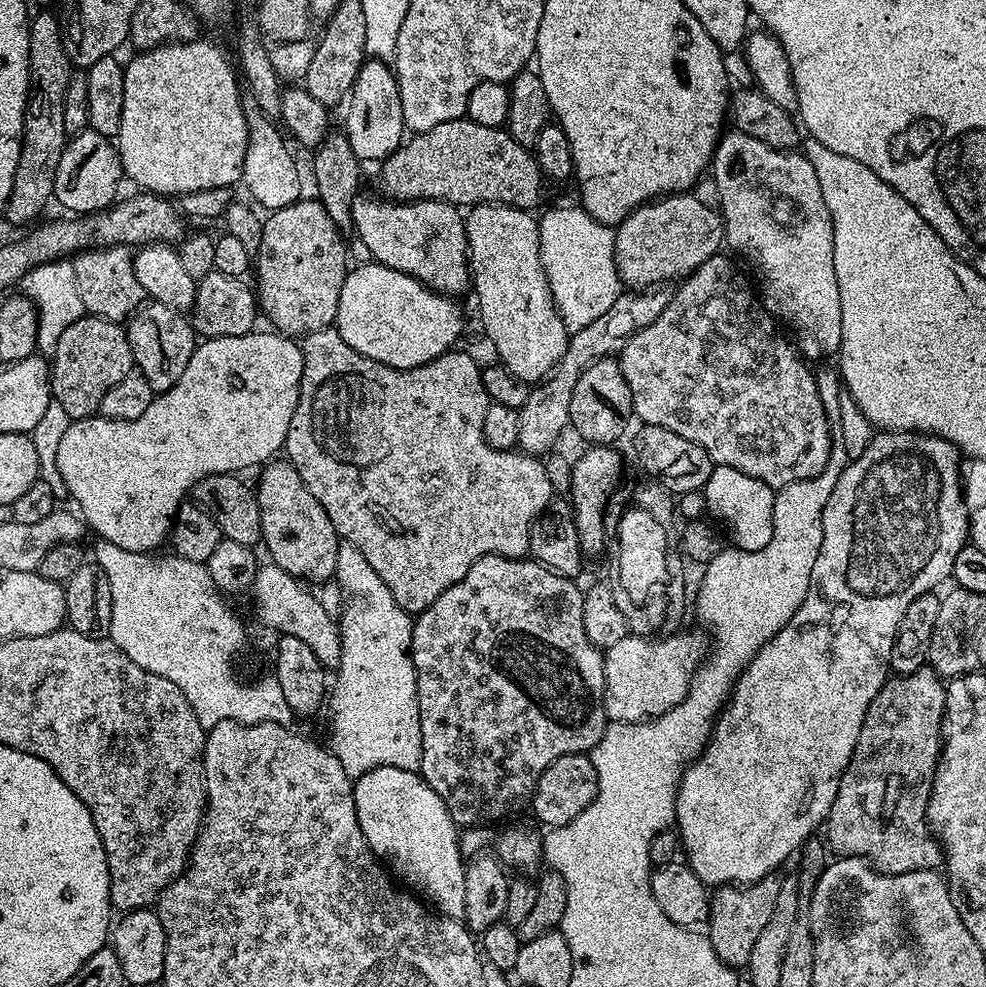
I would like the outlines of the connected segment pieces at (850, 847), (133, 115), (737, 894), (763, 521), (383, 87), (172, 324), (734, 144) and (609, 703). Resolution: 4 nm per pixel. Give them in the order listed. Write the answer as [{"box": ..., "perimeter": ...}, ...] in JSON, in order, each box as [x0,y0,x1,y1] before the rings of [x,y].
[{"box":[826,666,945,876],"perimeter":[[[925,666],[909,676],[893,675],[884,683],[884,688],[878,690],[874,702],[870,702],[854,754],[842,774],[834,806],[826,821],[826,844],[837,857],[857,856],[860,860],[867,860],[877,872],[891,876],[936,870],[945,863],[942,844],[928,827],[928,799],[932,793],[936,764],[940,761],[945,687],[942,677],[931,666]]]},{"box":[114,40,247,194],"perimeter":[[[188,40],[162,44],[159,48],[149,48],[136,54],[132,61],[124,64],[124,85],[126,91],[122,93],[122,126],[114,137],[116,151],[120,153],[120,164],[124,168],[124,175],[133,180],[137,189],[157,194],[183,194],[210,190],[211,188],[232,188],[241,179],[243,158],[247,150],[247,124],[243,117],[242,102],[240,101],[241,81],[236,81],[237,69],[228,61],[228,56],[216,44],[208,40]]]},{"box":[706,874,782,970],"perimeter":[[[773,874],[762,878],[756,884],[720,886],[715,889],[710,900],[710,917],[706,922],[706,935],[714,946],[718,958],[722,958],[724,964],[729,964],[737,970],[747,965],[750,953],[754,950],[754,942],[758,942],[766,922],[770,922],[770,914],[774,914],[774,906],[778,906],[778,892],[782,883],[781,877],[778,877],[779,875]]]},{"box":[702,464,776,552],"perimeter":[[[717,464],[713,467],[710,478],[704,483],[702,491],[708,507],[707,515],[717,525],[725,524],[728,527],[728,536],[732,539],[729,541],[735,547],[747,552],[757,552],[767,546],[774,530],[772,519],[776,492],[770,486],[766,486],[766,482],[750,478],[750,474],[742,474],[742,470]]]},{"box":[346,58,406,162],"perimeter":[[[380,58],[365,59],[346,100],[346,109],[348,108],[346,135],[354,154],[361,162],[384,161],[390,153],[400,147],[406,136],[396,73],[389,65],[387,68],[384,64],[387,63]]]},{"box":[126,302,198,394],"perimeter":[[[145,302],[132,313],[126,331],[135,371],[140,372],[146,382],[150,382],[153,394],[170,390],[170,386],[182,378],[198,343],[198,333],[192,327],[191,319],[183,312],[175,312],[170,306]]]},{"box":[710,130,842,362],"perimeter":[[[739,130],[730,132],[721,135],[710,165],[710,175],[716,179],[720,195],[718,211],[724,221],[727,247],[732,247],[731,251],[737,257],[745,256],[760,271],[760,280],[764,283],[764,307],[777,321],[788,323],[797,332],[795,343],[809,361],[815,362],[819,356],[828,356],[831,352],[832,355],[839,353],[842,298],[838,295],[838,274],[834,274],[834,226],[814,166],[810,166],[799,151],[779,152]]]},{"box":[603,632,710,724],"perimeter":[[[676,632],[673,636],[661,635],[653,640],[630,634],[606,649],[603,653],[604,713],[609,721],[639,724],[641,720],[651,720],[678,706],[678,702],[686,698],[692,675],[710,651],[709,637],[700,632]]]}]

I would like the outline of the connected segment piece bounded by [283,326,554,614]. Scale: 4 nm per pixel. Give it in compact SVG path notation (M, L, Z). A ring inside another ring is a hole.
M335 326L311 332L303 337L302 347L304 349L302 382L298 394L298 406L294 410L294 418L290 418L290 430L286 434L283 446L286 459L298 470L310 494L314 494L314 498L322 502L322 510L326 510L336 535L343 543L353 544L358 546L358 550L362 550L366 562L370 562L370 566L374 566L374 571L378 573L378 578L386 582L394 602L398 602L402 611L409 614L426 611L438 598L438 594L450 590L450 586L454 586L454 582L462 579L470 570L470 566L474 566L474 562L478 562L483 556L524 558L529 555L528 539L532 523L554 498L552 476L544 469L543 459L525 456L519 450L507 452L493 450L485 442L482 421L486 419L486 410L490 401L486 394L486 386L480 377L481 365L476 365L476 360L470 353L453 350L444 352L438 358L417 368L391 368L382 362L374 362L374 358L358 354L358 350L348 345Z

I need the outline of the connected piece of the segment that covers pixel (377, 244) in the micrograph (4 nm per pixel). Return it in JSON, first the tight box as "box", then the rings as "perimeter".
{"box":[352,195,470,298],"perimeter":[[[357,195],[352,204],[352,228],[360,235],[364,248],[371,259],[378,264],[385,264],[408,276],[415,276],[433,292],[453,298],[459,297],[459,292],[469,291],[470,261],[468,258],[468,239],[464,229],[464,216],[457,205],[448,204],[445,200],[413,200],[411,202],[393,202],[387,198],[375,200],[372,196]]]}

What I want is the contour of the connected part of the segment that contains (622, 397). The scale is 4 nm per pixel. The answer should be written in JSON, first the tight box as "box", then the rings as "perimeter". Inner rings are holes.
{"box":[569,357,634,446],"perimeter":[[[604,357],[592,363],[582,372],[575,383],[570,400],[569,425],[592,446],[610,446],[616,444],[628,430],[629,422],[634,416],[633,395],[621,374],[619,361],[613,357]]]}

